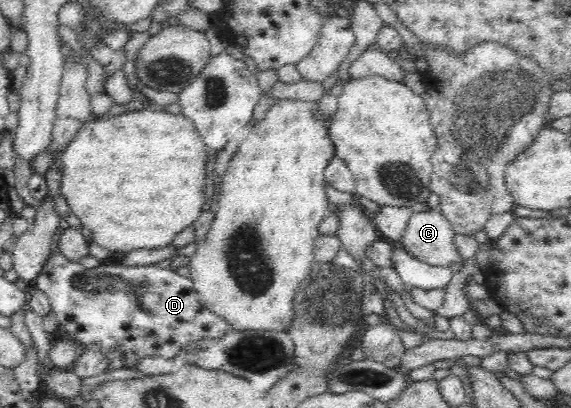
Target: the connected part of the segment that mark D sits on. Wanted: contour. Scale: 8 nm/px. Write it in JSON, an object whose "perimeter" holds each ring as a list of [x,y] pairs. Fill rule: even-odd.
{"perimeter":[[[51,254],[47,265],[32,283],[43,294],[49,297],[52,310],[64,334],[77,342],[78,352],[85,352],[89,344],[100,344],[100,351],[109,354],[111,350],[119,350],[124,354],[133,352],[136,360],[143,356],[160,356],[161,358],[173,358],[187,345],[199,342],[203,338],[223,338],[227,334],[230,324],[200,302],[194,282],[187,276],[179,276],[171,269],[161,268],[157,264],[153,266],[124,266],[111,262],[102,264],[96,268],[86,268],[78,262],[68,260],[66,256]]]}

